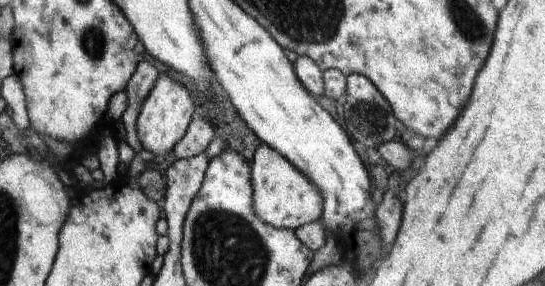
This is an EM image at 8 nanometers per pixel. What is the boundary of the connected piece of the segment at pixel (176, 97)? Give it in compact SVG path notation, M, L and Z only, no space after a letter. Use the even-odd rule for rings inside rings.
M160 72L150 89L146 100L142 103L137 118L137 133L141 140L143 151L156 155L166 154L173 150L174 145L184 136L189 122L194 114L194 103L190 91L172 80L166 73Z

